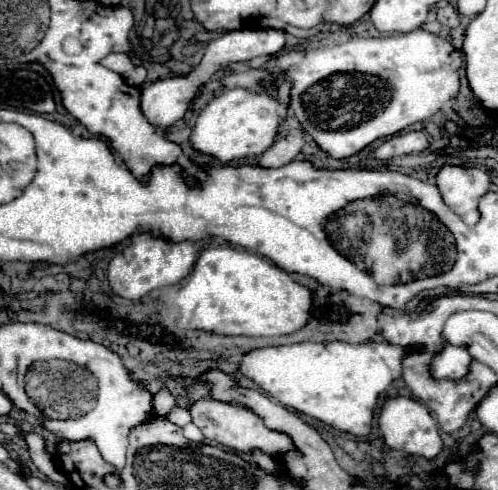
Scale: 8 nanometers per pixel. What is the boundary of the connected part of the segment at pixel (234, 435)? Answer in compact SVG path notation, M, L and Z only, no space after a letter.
M201 399L191 405L191 415L193 415L193 423L203 431L203 435L207 439L211 439L227 449L233 449L237 453L263 451L265 455L277 459L277 457L283 457L285 453L295 451L295 445L289 435L265 427L263 419L243 405L231 405L231 403L223 403L223 401L215 401L215 399Z

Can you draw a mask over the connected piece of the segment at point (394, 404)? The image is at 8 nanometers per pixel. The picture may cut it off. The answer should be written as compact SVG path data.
M409 397L387 399L379 415L379 429L387 447L405 451L407 455L413 455L413 457L425 457L427 461L433 461L443 449L437 421L431 417L427 407L417 399L409 399Z

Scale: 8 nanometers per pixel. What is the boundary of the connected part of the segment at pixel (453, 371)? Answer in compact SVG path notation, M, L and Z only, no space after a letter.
M445 345L439 353L433 355L433 361L429 365L429 373L433 379L451 379L459 381L469 373L473 357L467 351L467 347L453 347Z

